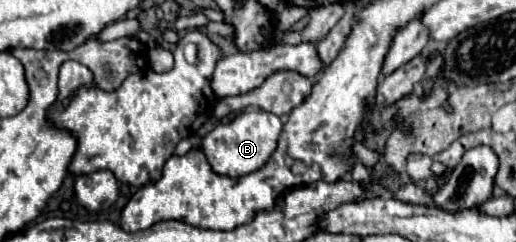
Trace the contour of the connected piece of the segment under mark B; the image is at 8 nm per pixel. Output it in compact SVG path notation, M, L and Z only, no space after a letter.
M243 110L231 124L219 124L215 130L211 130L203 138L201 150L207 156L207 162L211 164L215 174L239 178L259 170L269 160L269 156L277 148L277 138L281 134L281 128L283 128L281 120L271 112Z

